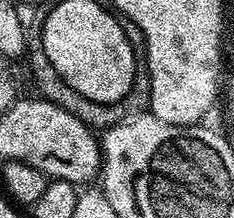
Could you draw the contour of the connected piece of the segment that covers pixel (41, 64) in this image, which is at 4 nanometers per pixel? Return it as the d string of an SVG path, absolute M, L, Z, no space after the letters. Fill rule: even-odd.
M42 27L27 28L25 60L31 63L31 76L35 79L36 86L39 87L38 95L42 99L61 106L61 110L69 110L69 114L73 114L73 118L77 118L92 130L106 130L121 122L129 122L129 118L137 118L151 107L151 79L149 78L149 58L146 51L139 50L135 53L135 77L133 86L127 91L125 98L108 104L93 102L93 98L85 98L81 94L77 94L77 90L73 90L73 86L69 86L69 82L65 82L65 78L61 78L61 74L57 74L57 70L53 70L53 62L49 62L43 49Z

